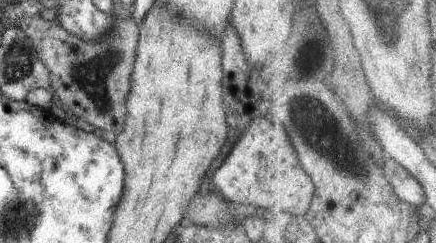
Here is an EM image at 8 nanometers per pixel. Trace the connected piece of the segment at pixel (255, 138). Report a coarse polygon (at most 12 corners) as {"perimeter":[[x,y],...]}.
{"perimeter":[[265,115],[209,188],[258,212],[307,216],[317,184],[286,124]]}

